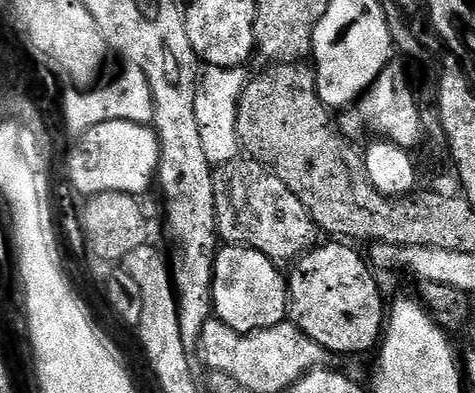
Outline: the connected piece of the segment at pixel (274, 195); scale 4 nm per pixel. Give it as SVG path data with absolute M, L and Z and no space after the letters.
M237 158L215 167L213 173L218 239L223 245L260 250L275 262L294 262L319 243L320 230L304 202L294 199L292 190L263 164Z

